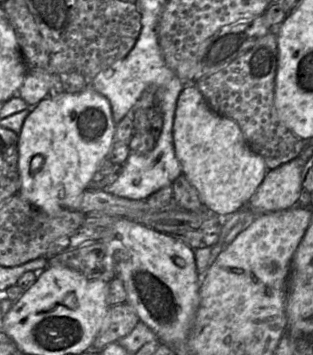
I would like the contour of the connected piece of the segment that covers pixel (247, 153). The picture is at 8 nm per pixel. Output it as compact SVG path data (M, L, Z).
M186 84L179 95L175 112L173 138L176 157L182 172L196 188L204 207L218 216L244 208L269 170L261 155L251 149L234 120L214 112L196 84Z

